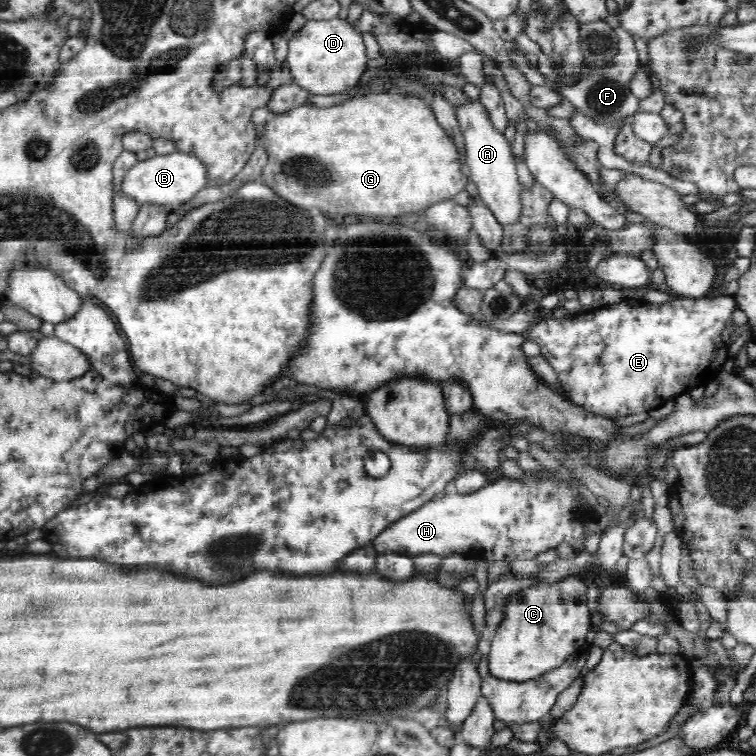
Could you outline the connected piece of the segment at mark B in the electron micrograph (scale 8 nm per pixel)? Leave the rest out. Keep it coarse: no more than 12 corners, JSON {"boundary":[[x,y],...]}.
{"boundary":[[156,155],[120,190],[139,205],[177,207],[212,186],[195,156]]}

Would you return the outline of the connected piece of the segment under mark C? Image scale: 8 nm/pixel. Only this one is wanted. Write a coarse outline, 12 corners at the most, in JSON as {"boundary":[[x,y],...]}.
{"boundary":[[586,582],[510,596],[490,674],[526,682],[589,649]]}

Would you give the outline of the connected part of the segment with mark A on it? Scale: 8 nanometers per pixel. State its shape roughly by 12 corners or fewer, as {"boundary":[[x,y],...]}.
{"boundary":[[480,100],[456,108],[466,172],[500,225],[522,203],[510,143]]}

